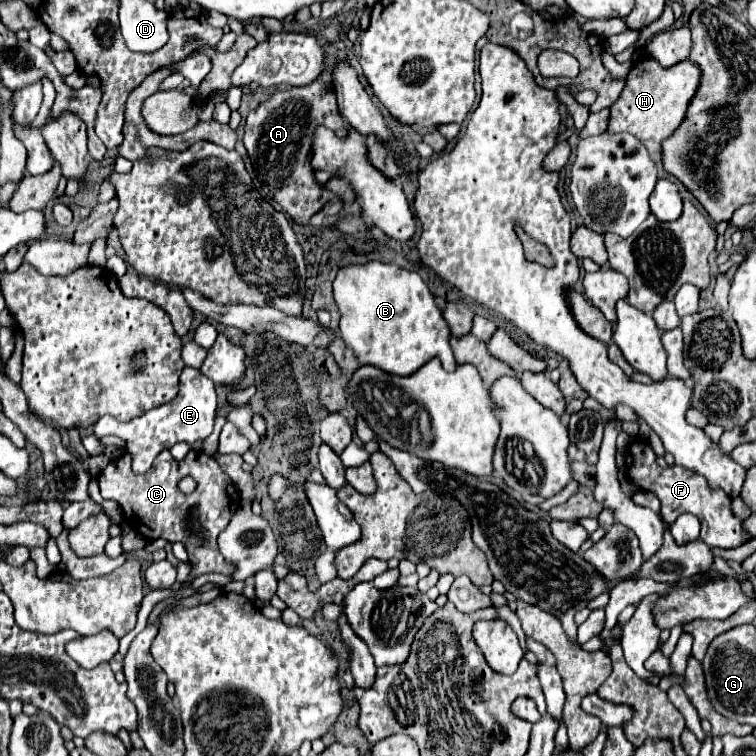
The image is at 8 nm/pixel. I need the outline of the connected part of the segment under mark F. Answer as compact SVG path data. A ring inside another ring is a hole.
M632 442L630 454L634 458L632 468L628 468L628 480L634 482L640 490L654 492L660 500L660 516L664 522L672 524L680 514L690 512L702 522L700 540L704 540L712 548L738 548L744 542L750 540L750 534L742 528L742 518L734 516L730 504L732 500L722 490L710 490L704 476L684 468L684 466L672 466L672 468L660 468L656 464L656 454L646 442Z

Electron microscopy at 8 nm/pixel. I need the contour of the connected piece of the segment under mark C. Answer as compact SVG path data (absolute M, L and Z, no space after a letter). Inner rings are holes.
M164 450L156 458L152 470L148 470L146 474L134 474L130 464L130 454L124 454L122 458L112 460L106 470L102 470L102 474L98 476L102 498L120 504L122 514L128 520L126 524L138 534L142 534L146 540L162 538L170 544L182 542L186 546L192 572L180 588L186 590L194 578L208 572L232 576L232 570L236 568L224 560L216 540L218 534L228 526L234 512L240 508L240 496L234 488L234 482L218 466L218 462L202 450L190 450L188 456L182 462L178 462L168 450ZM186 476L192 476L196 480L196 490L192 494L184 494L178 488L178 482Z

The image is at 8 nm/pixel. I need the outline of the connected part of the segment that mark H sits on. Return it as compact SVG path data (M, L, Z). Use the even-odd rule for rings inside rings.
M642 58L632 66L626 88L620 98L610 106L608 132L630 132L642 140L642 144L652 150L650 154L660 154L660 142L670 136L684 120L686 108L696 94L700 82L700 70L690 60L684 60L672 68L662 68L654 58Z

